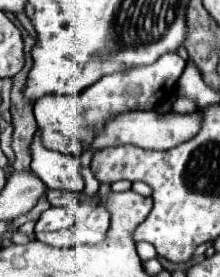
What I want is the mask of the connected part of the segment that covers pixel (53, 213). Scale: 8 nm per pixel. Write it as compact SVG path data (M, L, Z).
M51 207L35 223L35 233L39 233L39 231L59 231L59 229L65 229L69 225L71 225L71 217L69 217L67 209L65 207Z

